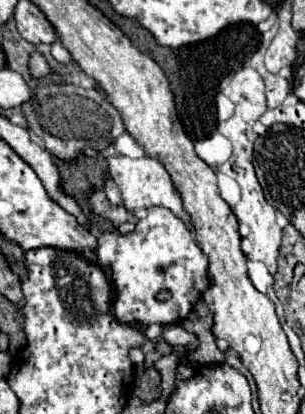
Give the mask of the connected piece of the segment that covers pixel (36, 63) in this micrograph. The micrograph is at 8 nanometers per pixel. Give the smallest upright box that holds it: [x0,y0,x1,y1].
[29,51,51,77]

